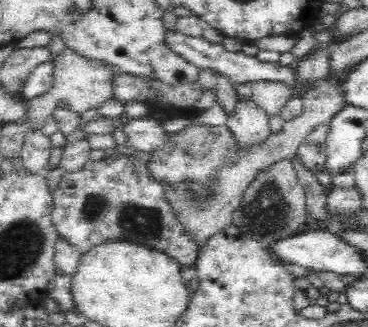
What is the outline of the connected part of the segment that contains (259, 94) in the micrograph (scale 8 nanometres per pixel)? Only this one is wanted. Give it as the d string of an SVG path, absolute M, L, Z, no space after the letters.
M257 81L252 83L251 100L270 117L277 116L293 97L292 88L284 82Z

